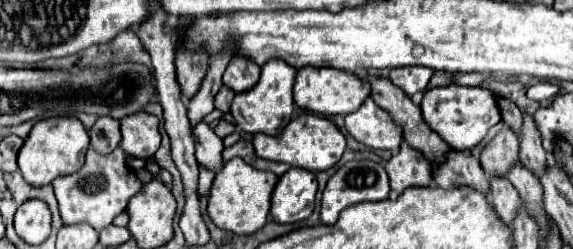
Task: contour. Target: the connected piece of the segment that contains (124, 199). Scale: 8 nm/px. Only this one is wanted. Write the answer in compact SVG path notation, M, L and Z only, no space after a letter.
M89 148L87 160L79 172L69 174L69 176L59 176L53 182L63 222L65 224L87 222L95 230L103 230L105 226L109 226L113 222L113 218L125 210L129 198L135 196L141 186L143 184L139 182L135 172L131 168L127 168L125 152L121 148L113 150L107 156L97 154Z

